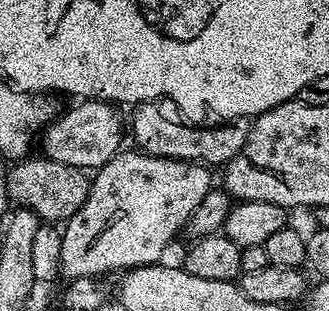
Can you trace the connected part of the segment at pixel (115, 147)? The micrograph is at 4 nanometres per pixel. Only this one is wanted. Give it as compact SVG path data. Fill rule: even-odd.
M90 99L80 100L73 104L68 113L60 112L55 120L43 130L41 134L41 145L43 141L42 156L57 163L68 164L69 167L79 168L84 171L97 171L115 154L120 152L125 135L125 117L119 113L112 102L92 101Z

